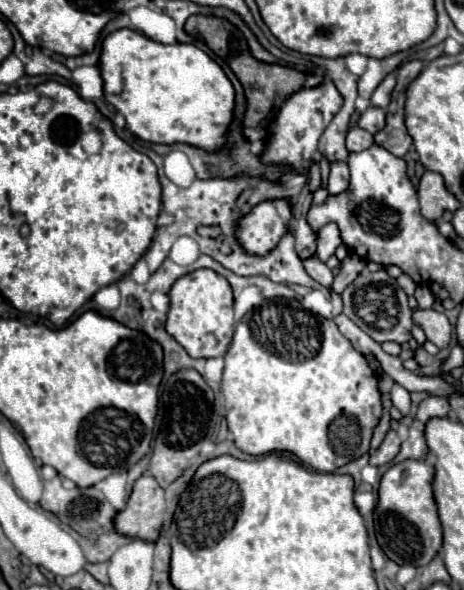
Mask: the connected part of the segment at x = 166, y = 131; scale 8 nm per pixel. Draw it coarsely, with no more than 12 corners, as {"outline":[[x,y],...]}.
{"outline":[[121,28],[99,52],[127,130],[209,152],[235,90],[193,44]]}

